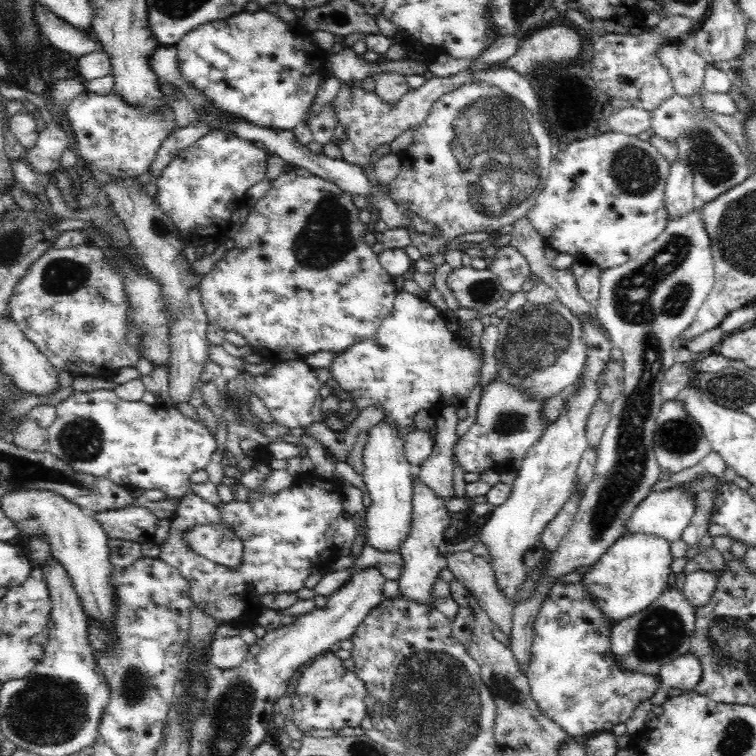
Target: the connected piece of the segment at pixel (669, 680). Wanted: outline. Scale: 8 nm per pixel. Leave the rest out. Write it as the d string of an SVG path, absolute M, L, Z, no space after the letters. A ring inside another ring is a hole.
M689 652L662 665L658 674L668 688L678 688L683 693L694 691L694 686L702 678L702 665Z

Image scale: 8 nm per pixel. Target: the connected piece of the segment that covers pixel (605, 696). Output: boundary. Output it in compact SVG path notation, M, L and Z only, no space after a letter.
M556 583L546 600L543 600L534 623L534 638L531 646L530 664L525 675L530 683L530 693L540 711L548 716L571 738L585 738L594 734L612 732L613 727L625 723L632 712L650 699L660 686L658 675L645 675L622 667L610 651L612 621L586 593L584 583Z

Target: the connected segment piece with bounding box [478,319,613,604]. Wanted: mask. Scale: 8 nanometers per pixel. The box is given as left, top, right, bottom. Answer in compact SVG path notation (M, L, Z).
M582 321L582 341L586 343L586 362L584 362L584 371L581 377L584 378L581 388L575 396L567 398L566 411L561 414L557 420L546 426L544 434L534 442L532 448L528 448L526 456L522 458L522 461L514 466L516 470L516 479L513 482L512 492L510 496L497 507L490 511L490 520L484 524L484 528L479 534L478 542L486 544L488 548L488 556L490 556L489 563L494 571L494 576L498 585L498 588L502 591L502 594L515 604L516 598L518 598L518 592L520 592L520 586L522 582L526 580L526 567L524 567L524 554L528 550L532 550L534 546L540 540L540 534L542 530L556 517L562 505L568 500L570 496L571 488L574 487L574 482L577 476L577 468L584 452L584 449L588 447L587 436L585 433L586 419L591 413L593 404L599 399L600 393L598 393L598 376L604 372L604 367L607 362L610 362L610 350L612 349L611 340L604 328L600 329L594 321Z

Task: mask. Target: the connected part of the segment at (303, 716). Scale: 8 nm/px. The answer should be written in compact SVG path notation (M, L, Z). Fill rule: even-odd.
M328 650L312 659L312 664L302 670L302 676L296 684L296 694L292 696L294 707L293 721L298 731L333 730L338 731L346 727L360 727L362 720L368 715L364 705L367 690L362 680L354 671L343 667L344 660L336 657Z

